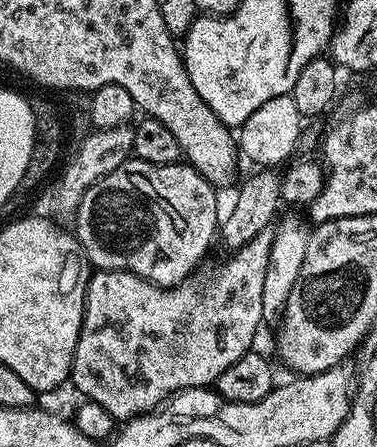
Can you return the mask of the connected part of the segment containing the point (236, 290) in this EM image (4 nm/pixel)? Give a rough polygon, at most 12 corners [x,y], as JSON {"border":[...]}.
{"border":[[272,229],[168,288],[90,273],[71,375],[115,420],[254,349]]}

